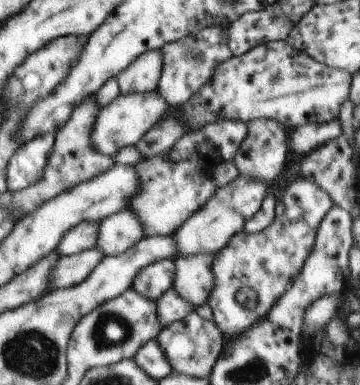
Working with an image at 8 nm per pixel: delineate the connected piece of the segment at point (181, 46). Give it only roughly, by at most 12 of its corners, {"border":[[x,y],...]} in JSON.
{"border":[[214,24],[164,43],[157,91],[178,107],[232,54]]}

